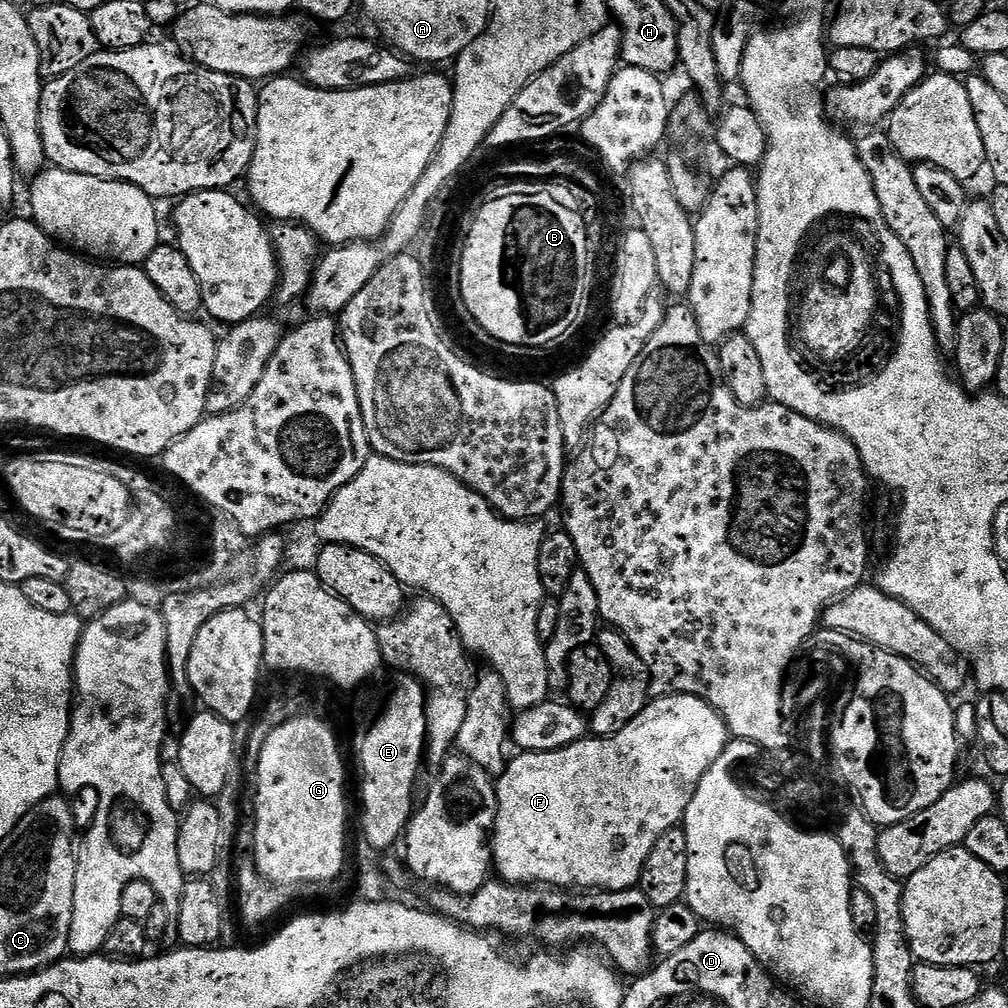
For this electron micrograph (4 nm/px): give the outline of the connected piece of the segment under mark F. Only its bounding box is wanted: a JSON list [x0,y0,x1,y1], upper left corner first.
[492,694,730,892]

